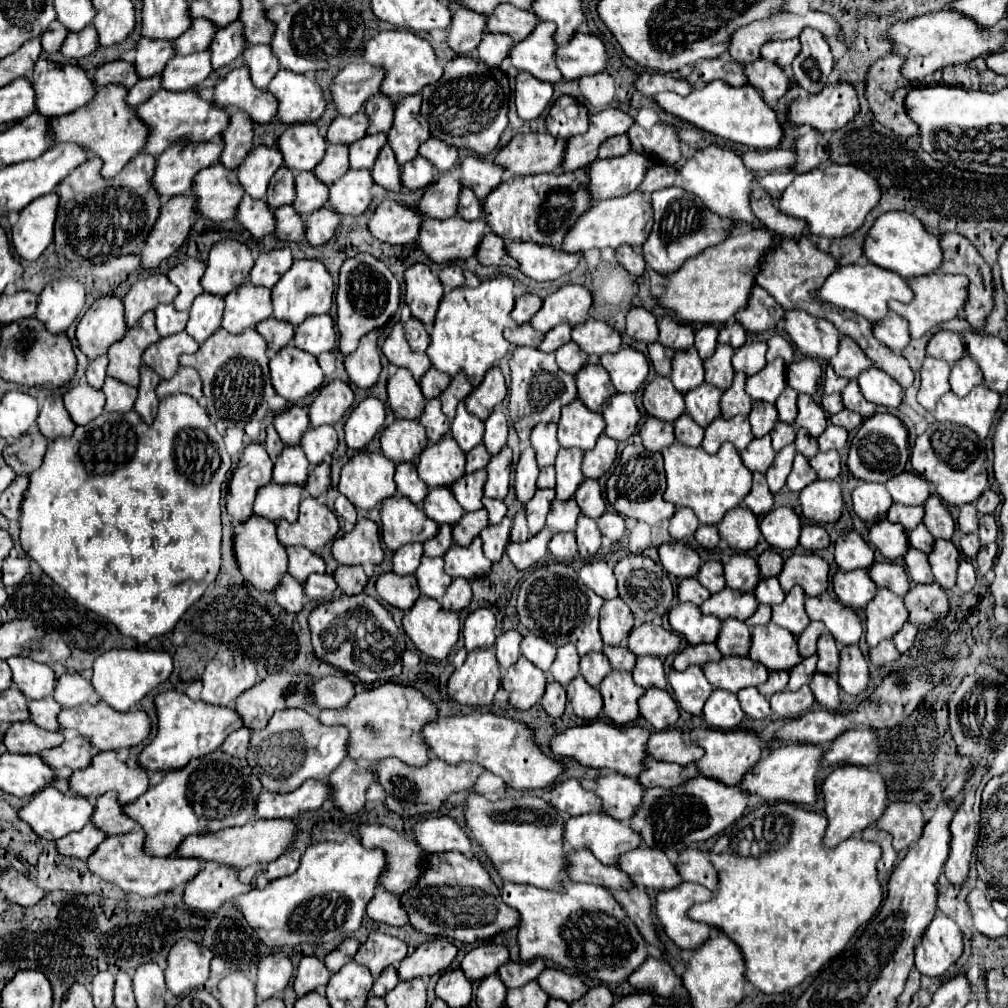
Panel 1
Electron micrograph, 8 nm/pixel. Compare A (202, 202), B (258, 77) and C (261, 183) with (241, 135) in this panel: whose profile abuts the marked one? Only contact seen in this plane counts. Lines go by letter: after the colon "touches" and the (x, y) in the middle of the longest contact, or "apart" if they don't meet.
A: touches (225, 167)
B: apart
C: touches (244, 158)

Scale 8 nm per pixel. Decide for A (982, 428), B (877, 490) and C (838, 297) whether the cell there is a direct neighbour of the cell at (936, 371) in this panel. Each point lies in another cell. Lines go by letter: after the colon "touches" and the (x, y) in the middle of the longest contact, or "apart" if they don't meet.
A: touches (938, 400)
B: apart
C: apart

